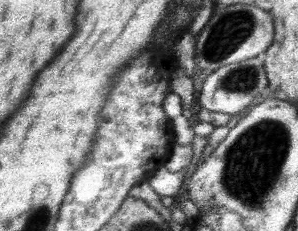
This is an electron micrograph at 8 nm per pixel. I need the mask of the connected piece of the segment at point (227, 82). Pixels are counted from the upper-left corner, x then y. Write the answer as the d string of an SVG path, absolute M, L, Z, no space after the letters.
M265 53L212 71L203 82L199 95L199 105L209 111L227 113L231 116L251 106L253 99L263 93L268 87L264 68L264 55Z

